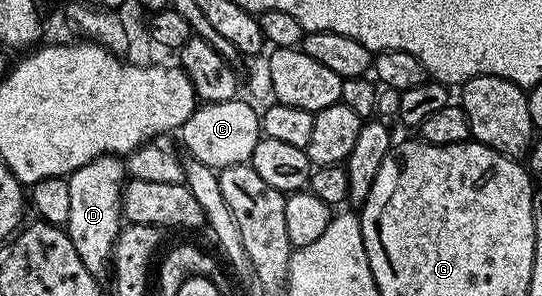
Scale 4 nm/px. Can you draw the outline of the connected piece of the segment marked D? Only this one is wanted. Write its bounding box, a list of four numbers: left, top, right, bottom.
[65,152,128,279]

